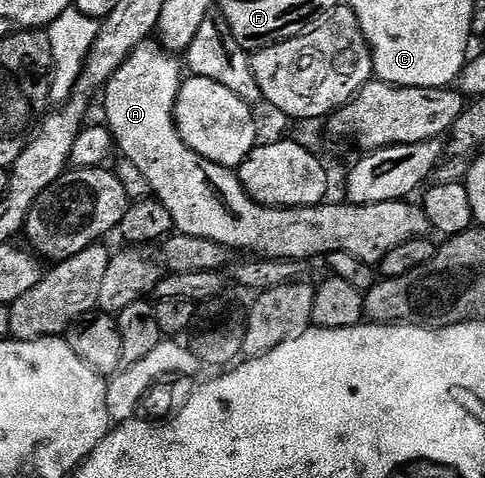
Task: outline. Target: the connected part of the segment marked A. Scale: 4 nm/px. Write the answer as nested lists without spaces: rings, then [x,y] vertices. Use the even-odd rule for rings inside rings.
[[[147,40],[139,44],[124,64],[110,77],[104,87],[106,94],[105,125],[110,127],[114,145],[121,157],[131,162],[140,170],[141,175],[151,185],[151,195],[162,202],[171,213],[177,233],[188,236],[200,236],[204,240],[214,240],[216,244],[227,246],[232,252],[247,250],[247,255],[259,258],[292,258],[295,260],[315,260],[329,256],[332,252],[348,252],[356,260],[364,260],[370,266],[377,267],[396,244],[404,244],[413,238],[420,238],[431,233],[432,227],[421,205],[410,200],[364,204],[363,206],[261,206],[251,198],[242,187],[242,181],[233,169],[226,169],[218,163],[212,163],[186,146],[181,139],[174,121],[174,109],[177,106],[178,93],[184,81],[184,70],[178,62],[159,43]]]

